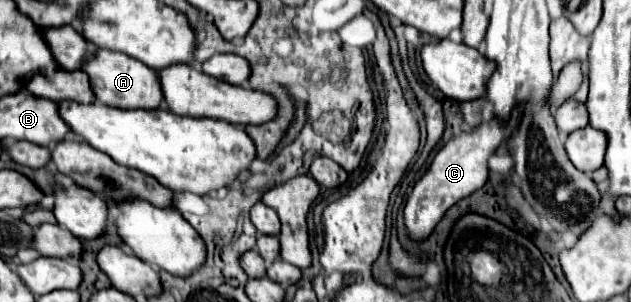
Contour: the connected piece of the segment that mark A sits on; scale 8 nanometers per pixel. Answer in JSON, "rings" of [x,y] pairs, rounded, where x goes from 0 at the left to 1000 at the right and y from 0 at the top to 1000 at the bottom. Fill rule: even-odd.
{"rings":[[[152,162],[149,182],[143,182],[136,195],[130,235],[136,235],[143,248],[152,328],[165,348],[177,348],[187,361],[235,361],[235,368],[257,354],[260,315],[257,315],[250,235],[238,228],[235,215],[228,215],[197,175]]]}

